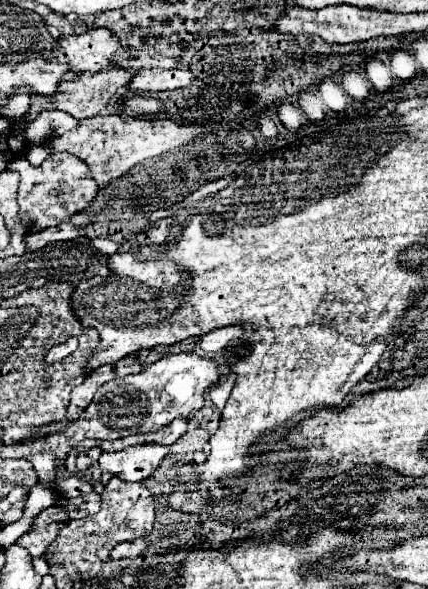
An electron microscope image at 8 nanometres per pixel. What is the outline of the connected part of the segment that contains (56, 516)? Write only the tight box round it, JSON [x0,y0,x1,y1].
[17,505,69,557]

